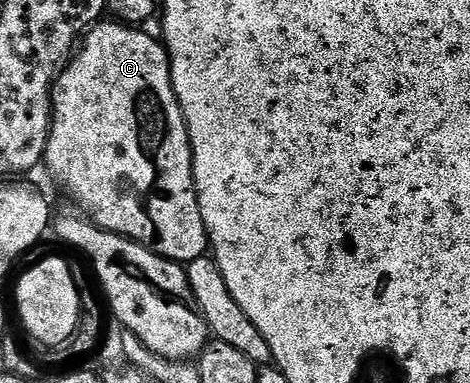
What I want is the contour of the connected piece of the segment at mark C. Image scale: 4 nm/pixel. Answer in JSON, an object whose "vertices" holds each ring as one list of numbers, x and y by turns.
{"vertices":[[102,20,97,24,91,25,90,29,86,31,84,37,81,39,80,45,73,51,72,57,67,61,61,74,54,79,54,85,52,87,52,121,50,124,50,135,48,136,48,142,46,144,46,157,44,159,45,169,50,169,51,176,54,177,56,181,62,182,63,188,66,189,67,196,79,206,77,209,81,211,89,221,93,222,95,226,100,227,101,230,110,230,113,234,118,234,122,238,130,238,134,242,149,244,151,252,159,254,161,258,168,258,172,262,177,262,179,264,195,262,196,259,203,257,203,255,207,253,210,245,210,237,206,234,206,229,204,228,204,216,200,216,200,204,196,196,196,188,194,187,194,165,192,164,190,137,188,136,188,128,186,127,184,116,182,115,182,109,176,100,176,92,172,88,172,80,170,79,170,55,166,53,166,47,161,41,146,35,140,28,135,28,133,25,125,25,117,20,109,20,110,22,106,21,107,20]]}

